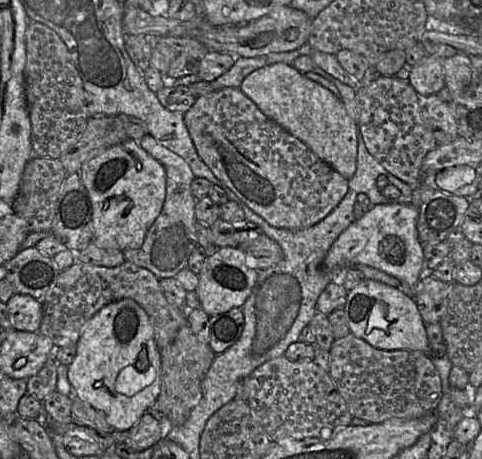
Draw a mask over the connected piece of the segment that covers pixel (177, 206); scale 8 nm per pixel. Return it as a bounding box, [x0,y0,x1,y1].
[122,133,198,279]

